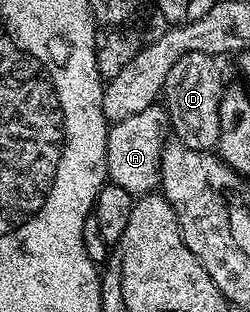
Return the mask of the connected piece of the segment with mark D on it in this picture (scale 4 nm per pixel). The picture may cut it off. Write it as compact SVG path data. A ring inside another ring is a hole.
M200 50L182 55L174 68L170 68L162 91L163 101L168 101L166 118L171 129L172 126L176 129L175 137L192 150L211 151L220 141L220 99L216 97L216 70L212 70L212 57L213 55L203 54Z

